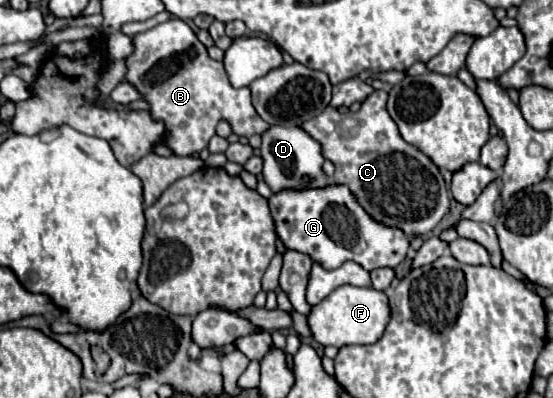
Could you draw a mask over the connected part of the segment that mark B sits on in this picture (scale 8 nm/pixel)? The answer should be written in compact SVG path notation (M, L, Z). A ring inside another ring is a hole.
M171 18L147 32L135 34L133 44L135 52L127 58L129 70L125 80L139 88L151 104L151 114L167 124L167 146L175 154L189 156L207 148L221 118L231 124L235 134L247 138L253 134L263 134L269 128L269 124L255 112L249 88L233 88L229 84L223 64L207 56L205 46L183 20Z

